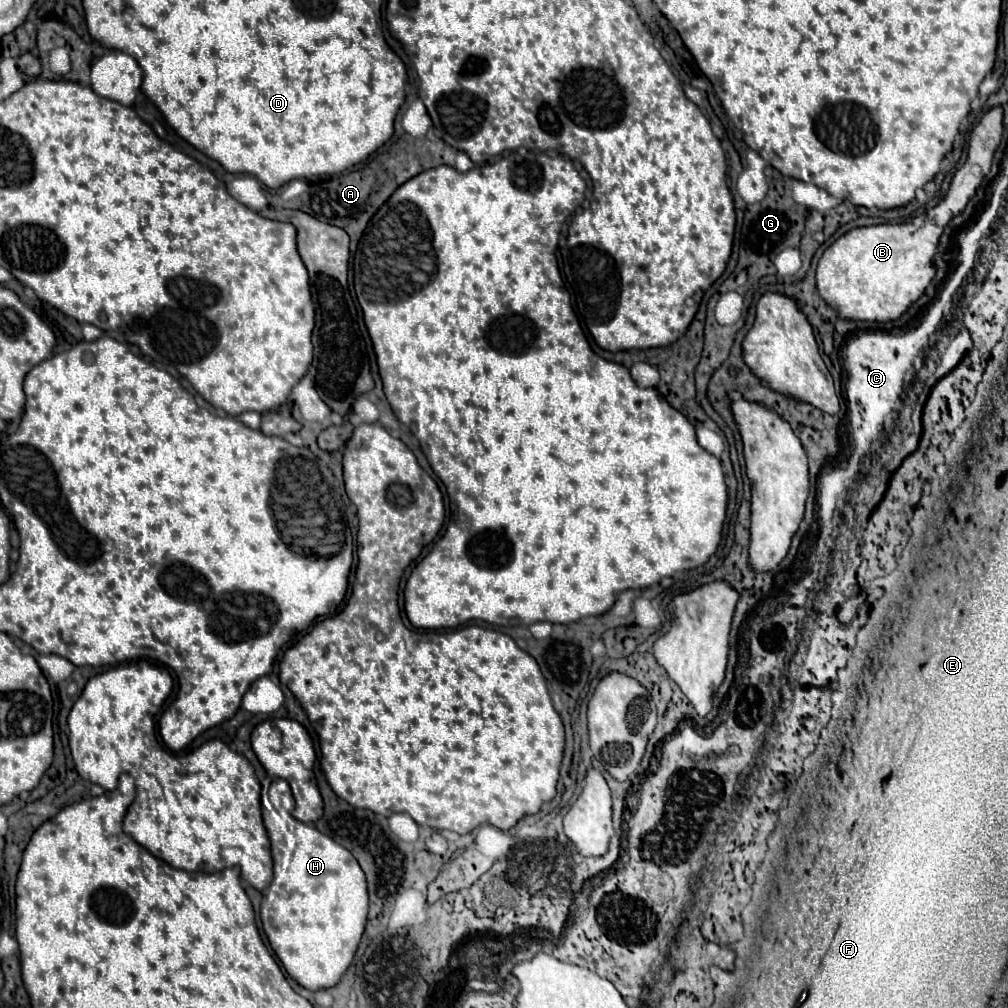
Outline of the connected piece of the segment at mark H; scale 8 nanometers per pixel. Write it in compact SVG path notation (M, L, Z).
M263 806L275 876L263 893L265 936L287 974L307 990L335 986L353 962L367 920L367 884L357 860L317 828L295 820L293 810Z

